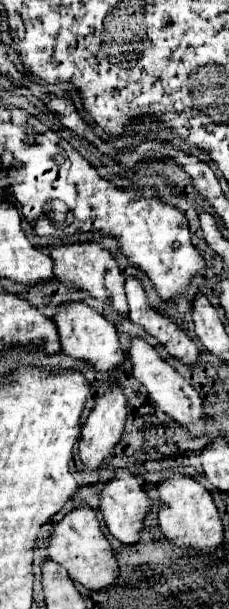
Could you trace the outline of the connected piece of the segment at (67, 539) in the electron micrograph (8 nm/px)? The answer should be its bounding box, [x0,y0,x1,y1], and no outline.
[47,509,119,591]

